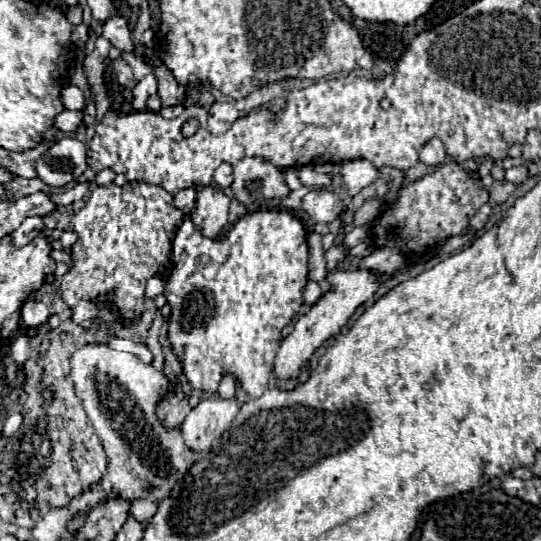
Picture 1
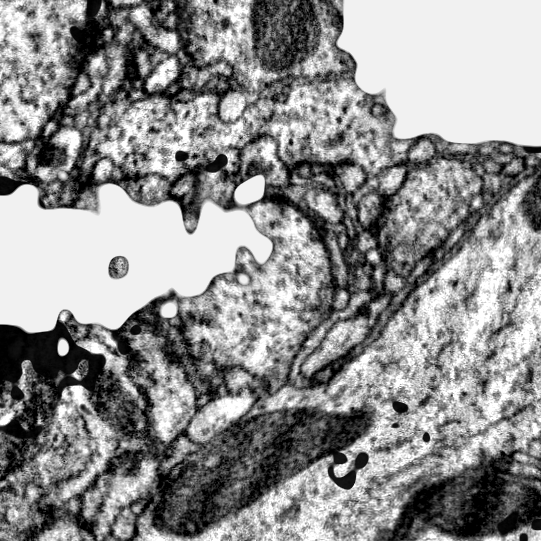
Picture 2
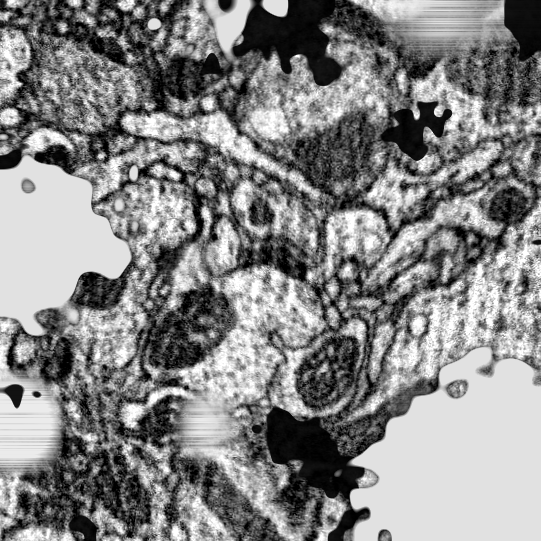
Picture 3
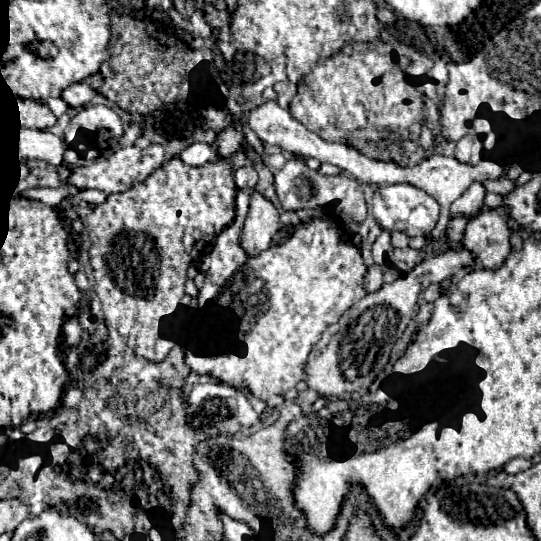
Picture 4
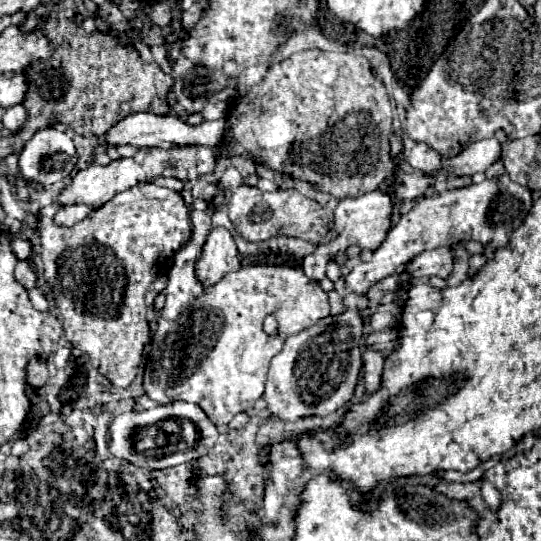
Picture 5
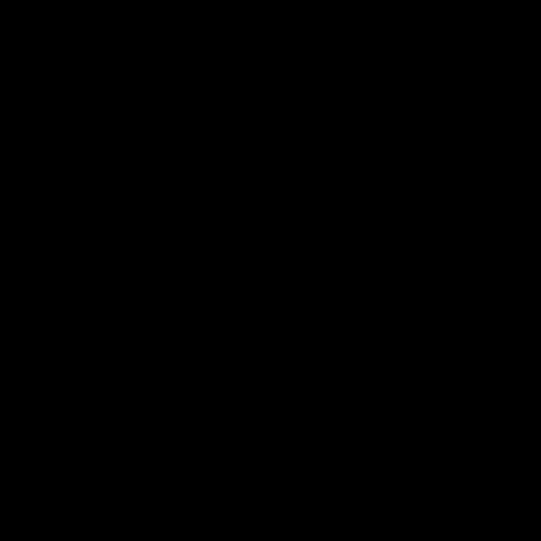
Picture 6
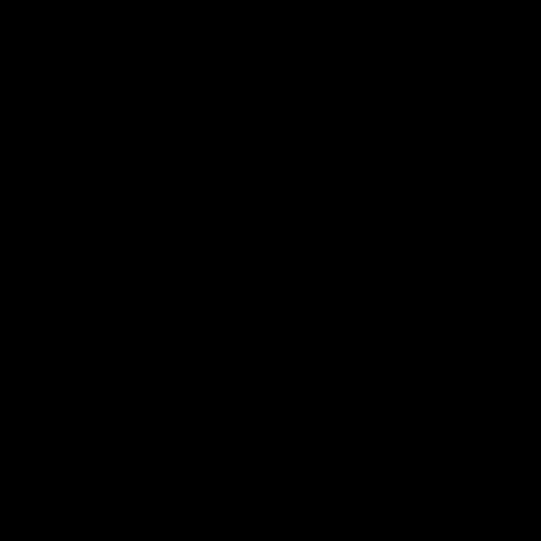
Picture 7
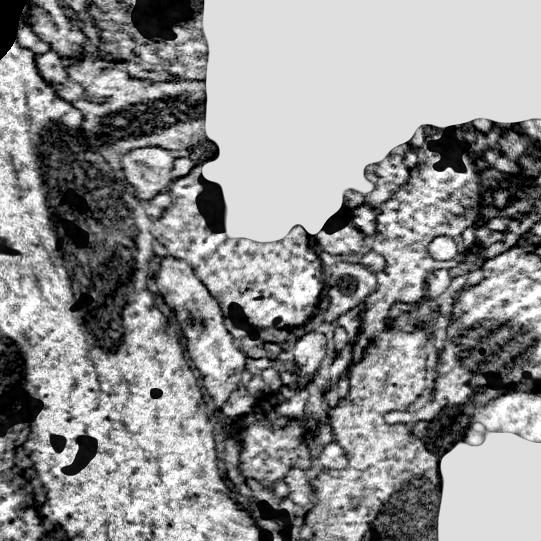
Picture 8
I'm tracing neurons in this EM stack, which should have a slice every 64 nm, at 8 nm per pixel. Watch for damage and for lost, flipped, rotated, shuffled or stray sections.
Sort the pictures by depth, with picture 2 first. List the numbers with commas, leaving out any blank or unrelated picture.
2, 1, 8, 4, 3, 5

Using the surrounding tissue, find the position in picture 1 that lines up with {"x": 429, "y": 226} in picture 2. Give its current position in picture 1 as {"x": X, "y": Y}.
{"x": 430, "y": 227}

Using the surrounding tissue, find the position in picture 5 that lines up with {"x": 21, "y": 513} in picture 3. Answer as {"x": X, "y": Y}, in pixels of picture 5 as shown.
{"x": 15, "y": 534}

